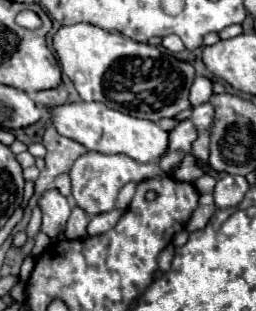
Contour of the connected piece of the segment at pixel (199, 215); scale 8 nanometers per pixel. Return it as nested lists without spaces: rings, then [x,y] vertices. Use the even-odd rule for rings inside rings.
[[[200,194],[198,208],[194,210],[190,222],[186,224],[186,230],[188,230],[188,232],[202,230],[202,226],[206,226],[206,222],[208,222],[210,216],[214,214],[214,210],[216,210],[216,206],[214,206],[214,198],[212,198],[212,194]]]

